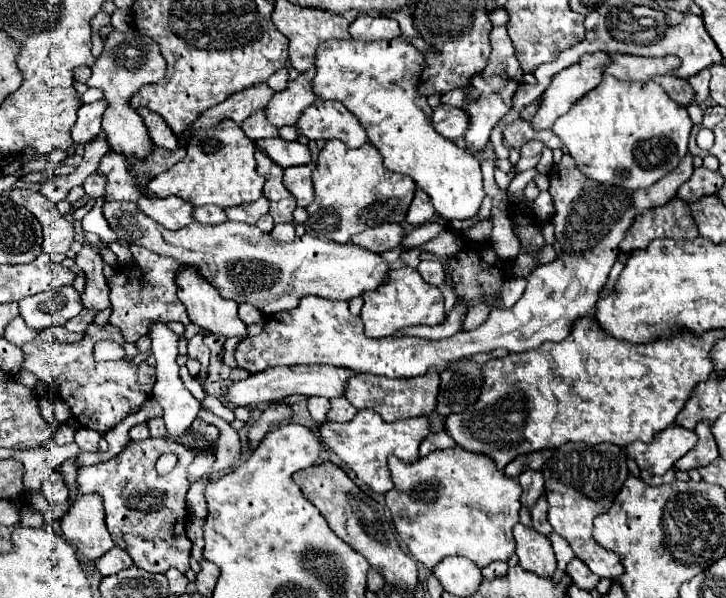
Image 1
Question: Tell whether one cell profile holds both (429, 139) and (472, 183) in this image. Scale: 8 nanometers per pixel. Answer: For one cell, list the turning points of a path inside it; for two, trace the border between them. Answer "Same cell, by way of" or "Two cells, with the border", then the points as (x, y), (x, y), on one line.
Same cell, by way of (449, 160)

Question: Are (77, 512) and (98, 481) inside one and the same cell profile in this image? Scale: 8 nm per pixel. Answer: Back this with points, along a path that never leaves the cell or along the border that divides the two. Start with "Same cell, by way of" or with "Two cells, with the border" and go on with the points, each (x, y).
Two cells, with the border (81, 466), (78, 469), (78, 489), (81, 491), (81, 494), (96, 492), (102, 496), (106, 525), (115, 546)

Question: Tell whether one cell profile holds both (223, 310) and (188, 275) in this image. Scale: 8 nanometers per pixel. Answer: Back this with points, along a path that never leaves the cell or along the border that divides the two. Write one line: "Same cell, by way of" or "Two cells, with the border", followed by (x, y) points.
Same cell, by way of (202, 295)

